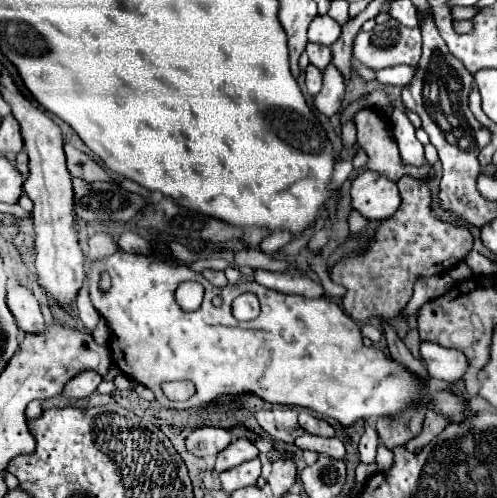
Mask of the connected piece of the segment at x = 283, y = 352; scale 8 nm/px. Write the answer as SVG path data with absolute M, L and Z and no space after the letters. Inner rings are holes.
M118 250L112 256L92 260L88 264L86 282L88 282L88 292L90 292L90 300L94 308L106 320L112 332L110 334L112 364L118 366L128 380L134 380L150 388L162 406L189 410L212 403L222 395L254 394L270 404L304 406L322 416L338 420L342 426L350 426L366 418L394 416L406 410L420 396L430 396L428 406L440 414L450 416L452 420L462 420L464 416L472 414L472 410L468 410L466 398L450 390L432 392L426 384L422 384L416 376L412 376L402 364L384 356L378 348L366 348L362 344L360 326L336 302L284 294L278 290L268 290L256 282L238 282L234 286L216 288L202 274L190 270L188 266L178 264L172 256L158 254L158 252L130 254L130 252ZM102 270L106 270L112 276L112 288L106 294L102 294L98 288L98 278ZM188 280L200 282L206 290L202 306L194 312L184 312L176 304L176 298L174 298L176 288ZM216 290L218 290L218 296L224 298L224 304L220 308L212 306L212 298L216 296ZM246 290L258 296L262 304L262 312L256 320L238 322L230 310L232 292L236 298L238 294L244 294ZM172 380L192 380L196 386L196 394L186 402L168 400L162 392L162 384L172 382Z

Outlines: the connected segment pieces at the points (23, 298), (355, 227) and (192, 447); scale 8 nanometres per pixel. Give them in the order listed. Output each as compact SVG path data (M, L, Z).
M12 286L8 290L6 304L8 304L20 332L24 332L24 334L44 332L44 318L40 312L40 304L26 286Z
M352 210L350 216L348 216L348 224L350 224L350 234L358 234L358 232L362 232L366 228L368 220L362 218L362 216L358 216L356 210Z
M206 426L206 428L198 428L188 434L186 448L190 454L194 454L198 458L206 458L206 456L212 458L218 452L222 452L230 444L230 440L232 438L230 438L228 430Z

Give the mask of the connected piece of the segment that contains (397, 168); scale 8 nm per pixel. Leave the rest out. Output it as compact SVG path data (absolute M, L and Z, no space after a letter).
M364 108L364 110L356 112L352 120L356 124L358 144L368 154L368 164L366 164L368 170L382 172L382 174L386 174L386 178L392 178L392 180L398 180L404 174L410 174L414 178L424 178L430 174L430 170L432 170L430 164L420 170L416 170L416 168L404 170L402 168L398 144L392 136L388 122L384 120L384 116L378 110Z

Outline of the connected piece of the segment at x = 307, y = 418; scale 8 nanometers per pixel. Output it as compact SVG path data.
M300 412L300 418L298 418L300 426L308 432L308 434L316 434L316 436L334 436L334 428L322 420L322 418L316 418L312 416L310 412Z

